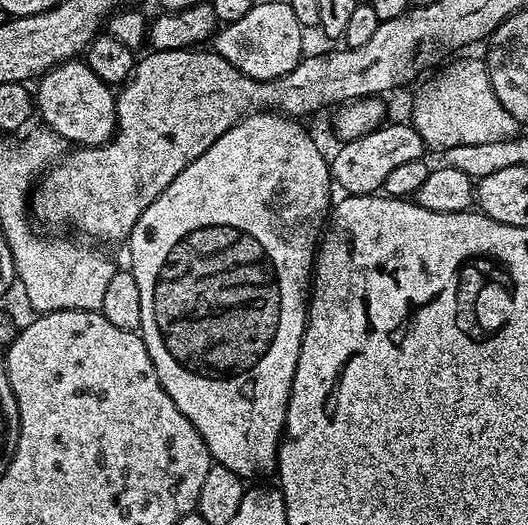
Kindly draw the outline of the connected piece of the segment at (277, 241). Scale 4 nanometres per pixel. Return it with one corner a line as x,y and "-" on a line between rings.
253,112
231,126
198,160
194,160
138,216
132,231
128,233
126,247
132,257
130,269
134,280
138,280
138,293
142,299
142,320
138,331
141,340
146,344
146,352
150,352
150,360
154,364
154,372
158,372
158,380
162,388
178,404
178,412
194,424
194,428
202,436
206,448
212,453
213,463
230,468
239,478
260,480
263,474
277,469
280,453
280,439
286,424
286,412
290,400
290,388
294,384
294,368
298,368
298,352
302,348
304,328
308,325
308,303
310,301
310,279
316,265
316,252
326,225
326,219
333,205
332,172
329,159
324,158
320,146
304,131
303,121
281,112

